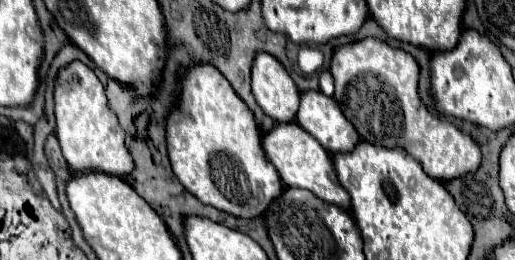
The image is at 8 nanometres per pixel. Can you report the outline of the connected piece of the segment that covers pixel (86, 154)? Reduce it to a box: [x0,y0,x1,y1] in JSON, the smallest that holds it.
[54,61,134,175]

